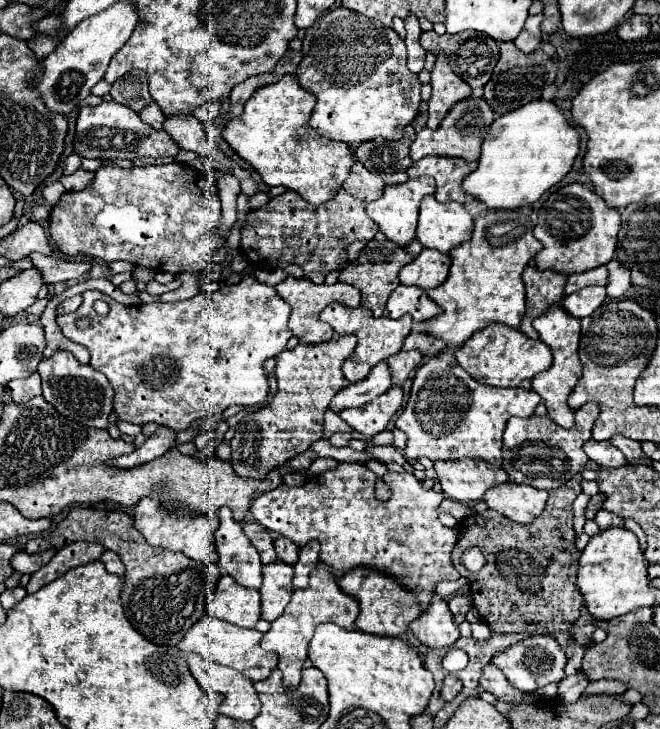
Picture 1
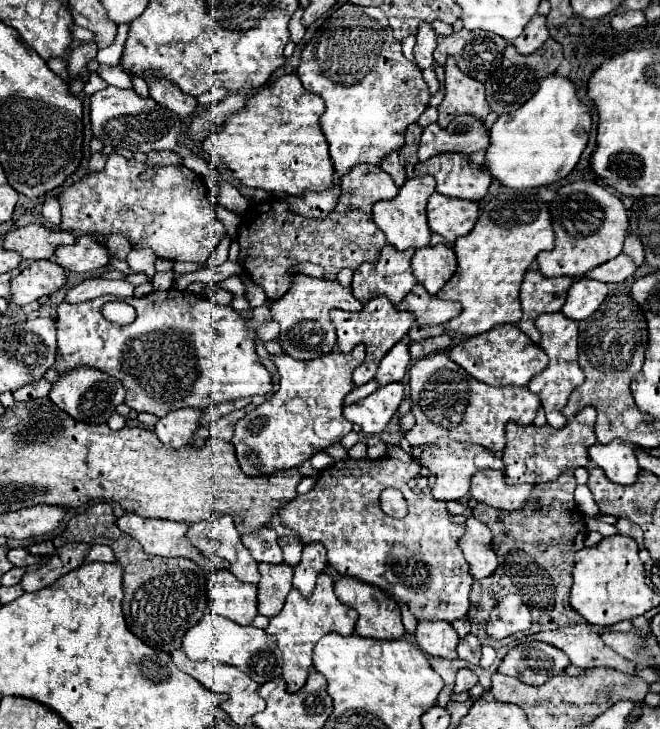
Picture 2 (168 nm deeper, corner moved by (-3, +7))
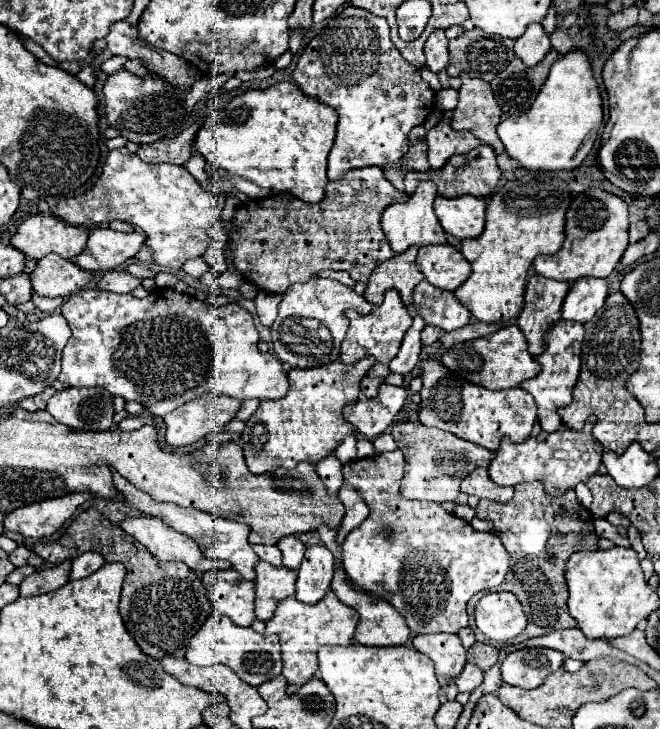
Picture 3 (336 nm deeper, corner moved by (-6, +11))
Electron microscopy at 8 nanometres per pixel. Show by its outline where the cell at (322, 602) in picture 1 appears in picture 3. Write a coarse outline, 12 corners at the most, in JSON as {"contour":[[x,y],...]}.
{"contour":[[332,589],[278,603],[288,693],[314,677],[318,645],[352,643],[358,619]]}

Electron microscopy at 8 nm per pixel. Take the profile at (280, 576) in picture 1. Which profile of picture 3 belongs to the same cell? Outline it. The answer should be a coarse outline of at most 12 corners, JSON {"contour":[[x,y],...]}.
{"contour":[[256,563],[256,619],[294,595],[296,571]]}

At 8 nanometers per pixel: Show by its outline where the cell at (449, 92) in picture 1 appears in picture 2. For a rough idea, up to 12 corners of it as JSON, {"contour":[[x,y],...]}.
{"contour":[[455,59],[445,65],[447,95],[439,105],[439,127],[457,115],[485,123],[491,113],[485,87],[467,77]]}

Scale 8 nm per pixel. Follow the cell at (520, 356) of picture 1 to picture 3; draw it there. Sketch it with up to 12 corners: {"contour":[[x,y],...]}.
{"contour":[[516,323],[464,341],[440,361],[492,391],[540,373]]}

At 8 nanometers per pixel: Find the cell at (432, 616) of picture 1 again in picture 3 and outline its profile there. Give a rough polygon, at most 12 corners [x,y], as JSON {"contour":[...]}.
{"contour":[[456,633],[416,635],[436,665],[438,681],[460,675],[466,649]]}

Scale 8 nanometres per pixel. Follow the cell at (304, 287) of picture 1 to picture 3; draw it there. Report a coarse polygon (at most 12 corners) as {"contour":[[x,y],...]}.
{"contour":[[292,285],[272,323],[290,367],[338,361],[346,309],[372,305],[352,287]]}

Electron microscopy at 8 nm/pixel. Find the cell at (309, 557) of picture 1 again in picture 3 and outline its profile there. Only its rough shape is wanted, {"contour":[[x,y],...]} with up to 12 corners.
{"contour":[[308,547],[298,569],[296,599],[318,603],[330,589],[334,557]]}

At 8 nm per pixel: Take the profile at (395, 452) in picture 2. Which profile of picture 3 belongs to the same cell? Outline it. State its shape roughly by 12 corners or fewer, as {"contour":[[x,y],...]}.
{"contour":[[384,433],[374,441],[376,455],[398,449],[390,433]]}

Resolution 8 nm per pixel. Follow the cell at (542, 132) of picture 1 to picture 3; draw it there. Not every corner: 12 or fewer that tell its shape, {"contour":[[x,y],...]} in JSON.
{"contour":[[562,55],[498,125],[526,171],[570,171],[602,125],[588,57]]}

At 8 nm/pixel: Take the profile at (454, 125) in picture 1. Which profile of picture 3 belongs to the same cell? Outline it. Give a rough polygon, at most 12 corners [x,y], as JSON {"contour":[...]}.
{"contour":[[448,119],[426,133],[428,161],[440,169],[452,155],[482,143],[468,131],[454,131]]}

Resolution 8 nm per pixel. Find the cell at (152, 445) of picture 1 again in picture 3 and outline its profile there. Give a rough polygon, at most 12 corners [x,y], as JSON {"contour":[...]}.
{"contour":[[204,395],[164,417],[166,443],[222,431],[240,401]]}

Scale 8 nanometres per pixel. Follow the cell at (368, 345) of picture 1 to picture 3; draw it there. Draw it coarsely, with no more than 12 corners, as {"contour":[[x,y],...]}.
{"contour":[[396,289],[368,315],[346,311],[350,321],[340,361],[364,355],[376,365],[362,379],[374,397],[398,353],[412,315]]}

